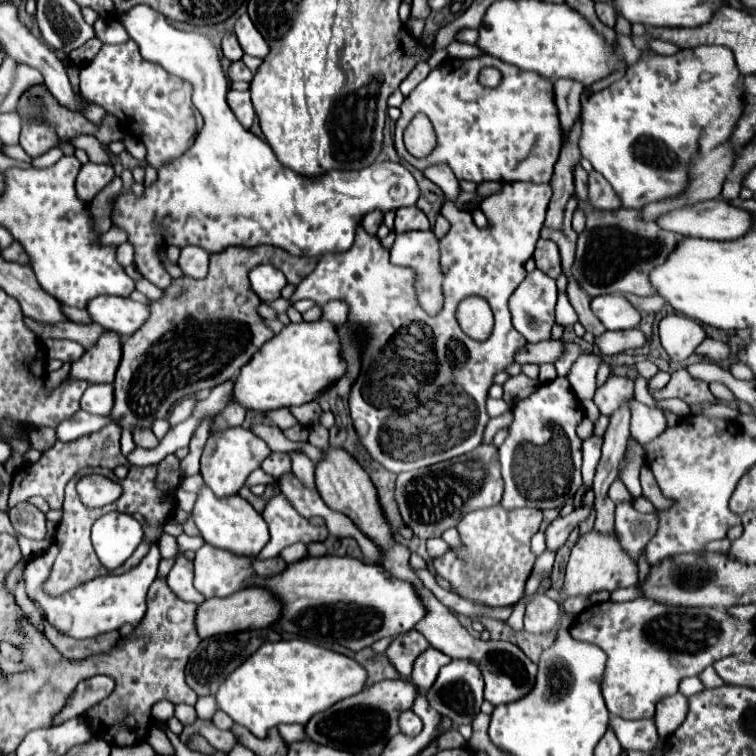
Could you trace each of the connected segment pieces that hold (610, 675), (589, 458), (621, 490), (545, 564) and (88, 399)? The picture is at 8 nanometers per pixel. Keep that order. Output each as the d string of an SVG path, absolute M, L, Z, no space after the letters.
M637 598L629 602L603 602L593 604L583 610L571 624L571 636L575 640L597 644L607 654L607 666L601 682L603 698L607 710L613 716L639 720L639 718L653 718L655 704L663 696L671 696L679 690L679 682L685 676L699 676L709 664L717 660L737 654L743 650L743 640L747 636L745 624L733 618L723 608L685 608L685 606L665 606L655 604L653 600Z
M595 434L583 442L583 484L587 486L587 490L591 490L591 484L593 484L595 468L601 456L601 442L603 440L597 438Z
M615 480L609 488L609 498L615 502L615 504L621 504L623 500L627 500L629 504L633 502L633 496L629 494L629 490L625 488L625 484L621 480Z
M549 550L543 552L541 556L537 556L535 566L533 566L533 574L545 574L545 572L551 572L553 560L555 560L555 556L553 556L553 552L549 552Z
M91 384L81 398L81 408L91 414L107 416L113 408L113 402L115 402L115 396L113 396L111 384Z

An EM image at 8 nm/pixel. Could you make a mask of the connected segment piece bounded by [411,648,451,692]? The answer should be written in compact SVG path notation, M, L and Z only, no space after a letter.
M429 648L427 652L423 652L423 654L415 660L411 678L413 678L413 682L417 684L419 690L427 692L427 690L433 686L437 674L439 674L439 670L441 670L441 666L445 666L445 664L449 664L449 662L451 662L451 658L449 658L447 654L435 650L435 648Z

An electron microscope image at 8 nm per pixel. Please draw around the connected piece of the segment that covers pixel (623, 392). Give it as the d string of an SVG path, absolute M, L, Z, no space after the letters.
M609 376L605 386L597 388L595 392L595 404L607 418L611 418L611 412L619 410L619 406L623 406L623 400L629 398L633 398L633 380L623 376Z

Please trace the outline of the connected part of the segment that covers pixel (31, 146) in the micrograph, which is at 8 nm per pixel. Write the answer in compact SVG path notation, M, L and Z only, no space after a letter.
M33 120L23 122L19 144L29 156L35 158L35 156L45 154L47 150L51 150L57 144L57 140L59 140L59 136L55 134L55 130L51 126L33 122Z

